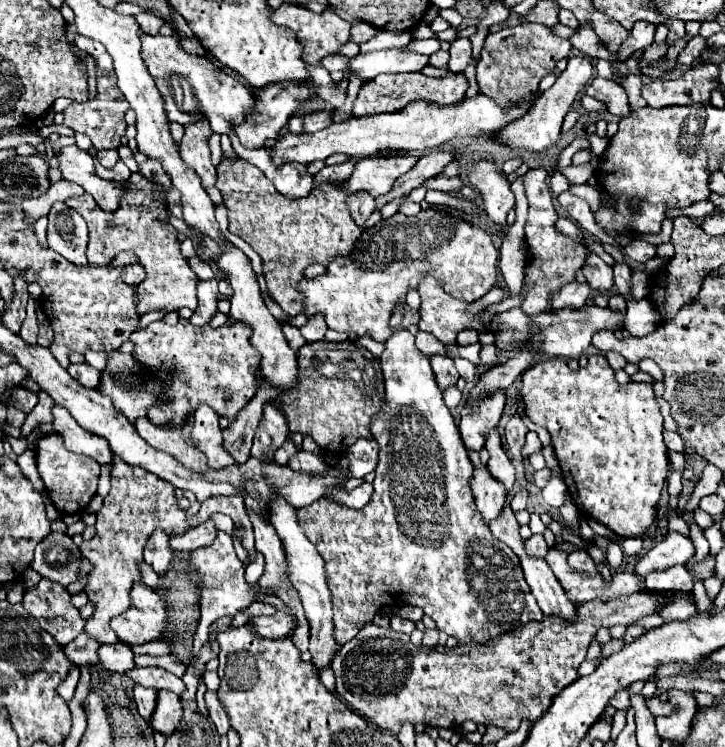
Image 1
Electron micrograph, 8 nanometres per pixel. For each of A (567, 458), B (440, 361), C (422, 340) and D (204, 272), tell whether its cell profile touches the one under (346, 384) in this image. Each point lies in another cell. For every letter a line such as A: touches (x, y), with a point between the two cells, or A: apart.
A: apart
B: apart
C: apart
D: apart

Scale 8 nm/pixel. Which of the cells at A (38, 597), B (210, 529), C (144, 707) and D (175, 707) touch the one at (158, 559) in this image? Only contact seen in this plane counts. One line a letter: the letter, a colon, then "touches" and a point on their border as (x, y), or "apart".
A: apart
B: touches (171, 546)
C: apart
D: apart

